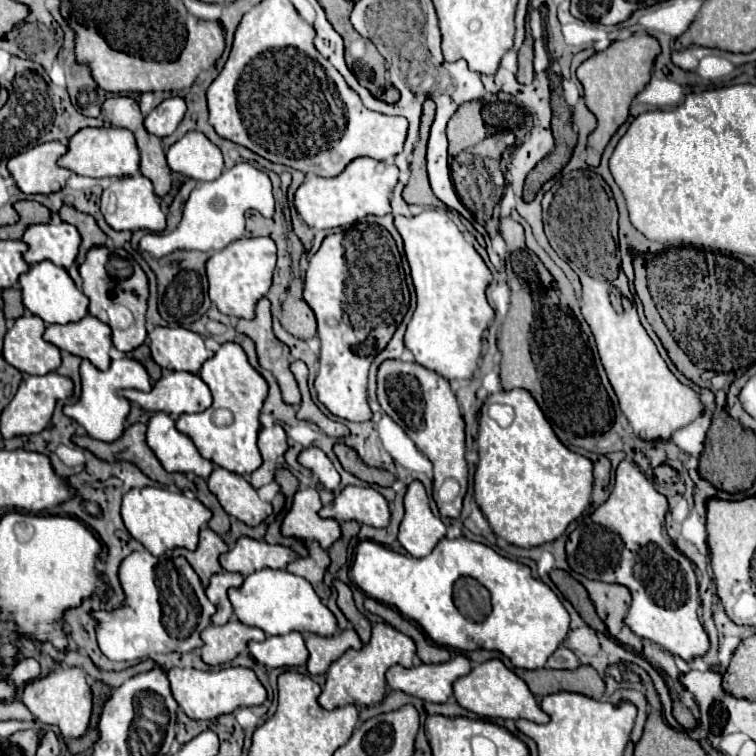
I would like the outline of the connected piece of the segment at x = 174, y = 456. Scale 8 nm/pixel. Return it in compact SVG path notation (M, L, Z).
M155 412L147 424L147 444L167 472L193 472L207 478L213 462L205 460L195 444L175 428L175 422L165 412Z

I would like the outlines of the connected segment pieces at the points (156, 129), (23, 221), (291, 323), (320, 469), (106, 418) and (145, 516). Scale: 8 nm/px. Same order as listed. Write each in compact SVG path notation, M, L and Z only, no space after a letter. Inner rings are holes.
M177 96L167 98L145 116L145 128L149 134L155 134L159 138L171 136L179 126L183 114L185 114L185 100Z
M21 200L21 202L15 202L13 208L19 214L19 222L17 222L17 228L15 228L19 232L23 232L27 226L33 226L33 224L45 224L51 218L51 212L45 206L41 206L39 202Z
M287 294L287 300L283 304L283 314L281 314L281 324L283 328L301 338L309 340L317 334L317 320L309 304L303 300L303 294Z
M315 446L303 450L299 454L299 464L309 468L319 478L319 484L323 484L325 490L333 492L335 488L339 488L339 474L323 450L319 450Z
M121 358L113 360L107 372L97 370L89 360L81 362L81 396L75 404L67 404L63 412L79 422L91 438L103 440L103 442L113 442L123 434L123 422L129 414L129 400L119 396L117 392L121 388L135 388L135 390L151 390L151 380L143 364L139 364L133 358Z
M147 486L141 490L133 488L123 496L121 516L129 534L135 540L139 540L153 556L161 556L173 548L195 550L199 530L211 520L211 510L205 504L201 504L197 498L189 500L181 492Z

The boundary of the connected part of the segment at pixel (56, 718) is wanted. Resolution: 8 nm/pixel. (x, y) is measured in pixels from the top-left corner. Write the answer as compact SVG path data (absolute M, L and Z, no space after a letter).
M81 668L55 670L43 678L31 680L23 690L21 702L31 710L31 714L37 720L49 726L59 726L63 738L81 738L89 728L93 694L91 694L91 686L87 684L87 674Z

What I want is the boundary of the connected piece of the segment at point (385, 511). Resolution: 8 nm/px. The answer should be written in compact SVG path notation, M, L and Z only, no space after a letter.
M347 486L343 488L329 510L323 510L319 512L321 518L335 518L337 522L345 522L345 520L355 520L359 524L367 524L367 526L373 526L373 528L385 528L389 526L389 504L387 500L375 490L375 488L359 488L359 486Z

